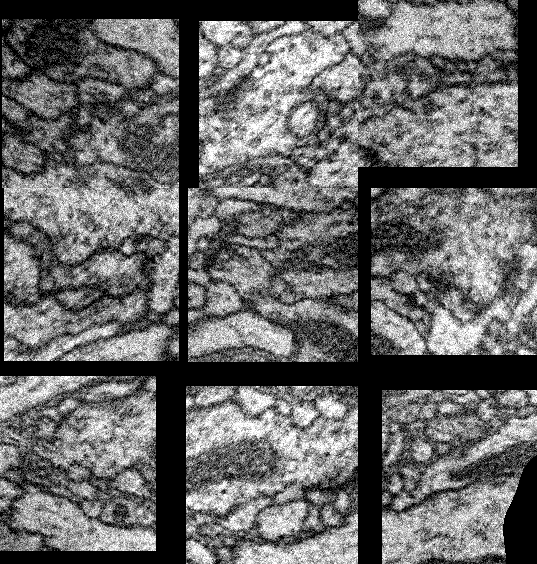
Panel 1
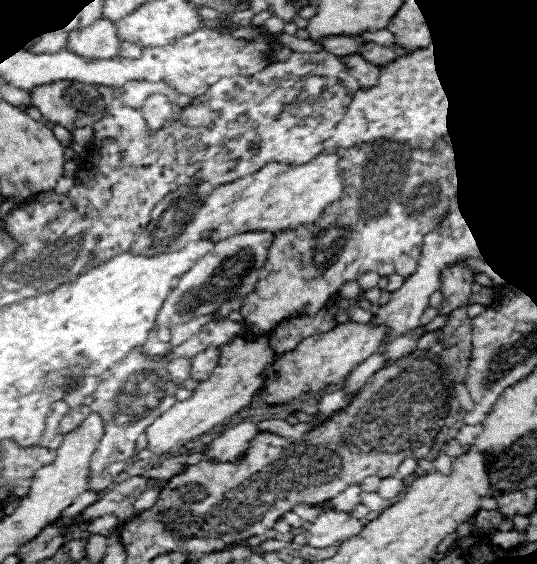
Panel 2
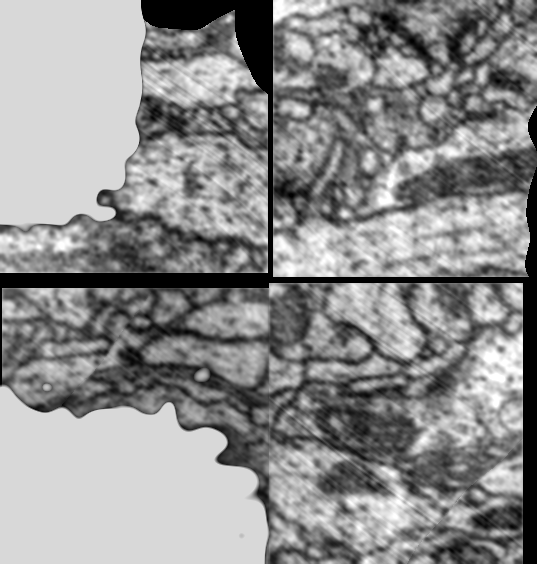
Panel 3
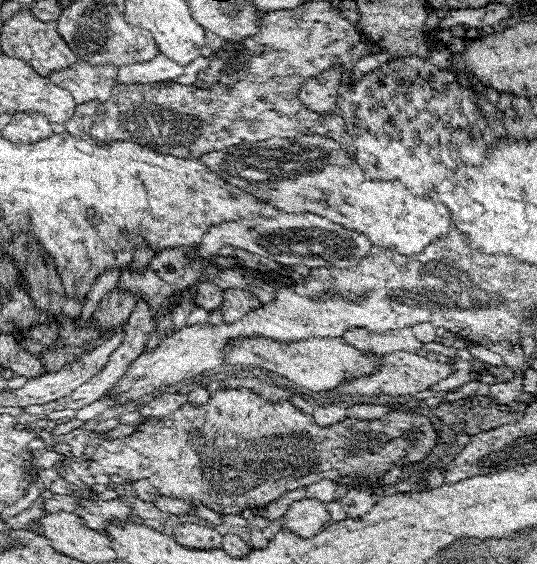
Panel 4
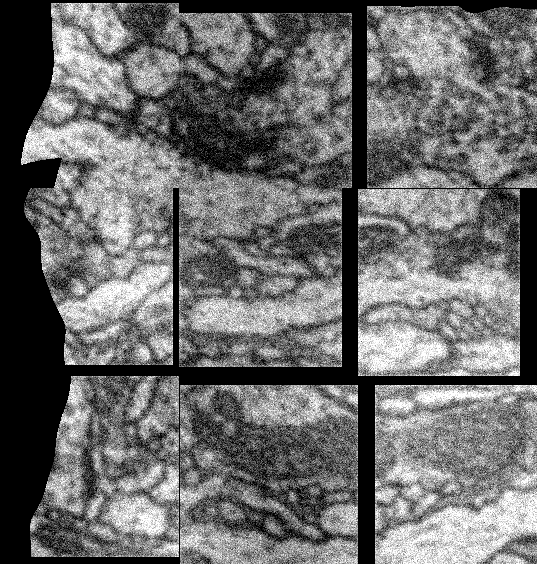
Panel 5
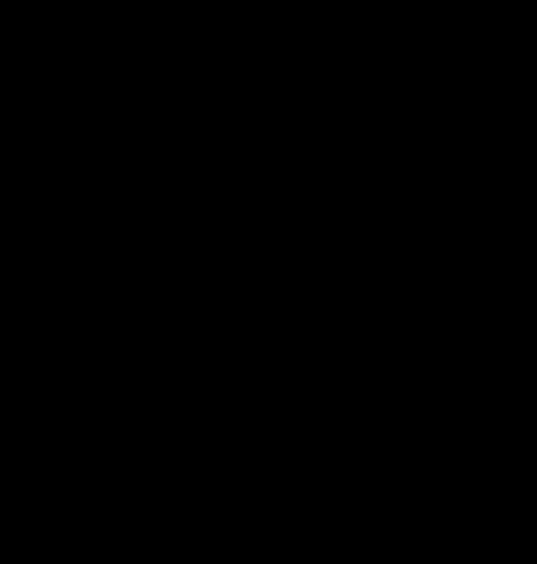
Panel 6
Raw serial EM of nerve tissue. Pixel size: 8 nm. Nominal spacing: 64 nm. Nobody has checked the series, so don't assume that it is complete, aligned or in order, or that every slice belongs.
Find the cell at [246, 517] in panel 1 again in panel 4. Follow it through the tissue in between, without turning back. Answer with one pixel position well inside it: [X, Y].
[277, 510]

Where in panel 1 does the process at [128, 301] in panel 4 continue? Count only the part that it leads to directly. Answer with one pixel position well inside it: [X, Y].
[81, 299]

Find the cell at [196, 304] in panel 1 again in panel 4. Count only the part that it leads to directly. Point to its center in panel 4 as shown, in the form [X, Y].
[209, 296]

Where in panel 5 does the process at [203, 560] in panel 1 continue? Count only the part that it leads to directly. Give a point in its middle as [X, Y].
[270, 525]

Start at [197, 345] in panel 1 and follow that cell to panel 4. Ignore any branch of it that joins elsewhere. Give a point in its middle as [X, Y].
[320, 365]

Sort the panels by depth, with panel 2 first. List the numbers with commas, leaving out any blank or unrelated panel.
2, 5, 4, 3, 1

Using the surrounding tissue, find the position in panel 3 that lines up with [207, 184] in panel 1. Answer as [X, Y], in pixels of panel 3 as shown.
[419, 465]

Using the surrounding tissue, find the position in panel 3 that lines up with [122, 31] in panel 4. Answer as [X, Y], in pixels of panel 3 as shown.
[321, 325]

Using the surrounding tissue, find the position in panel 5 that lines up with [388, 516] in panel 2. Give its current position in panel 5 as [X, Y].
[403, 531]

